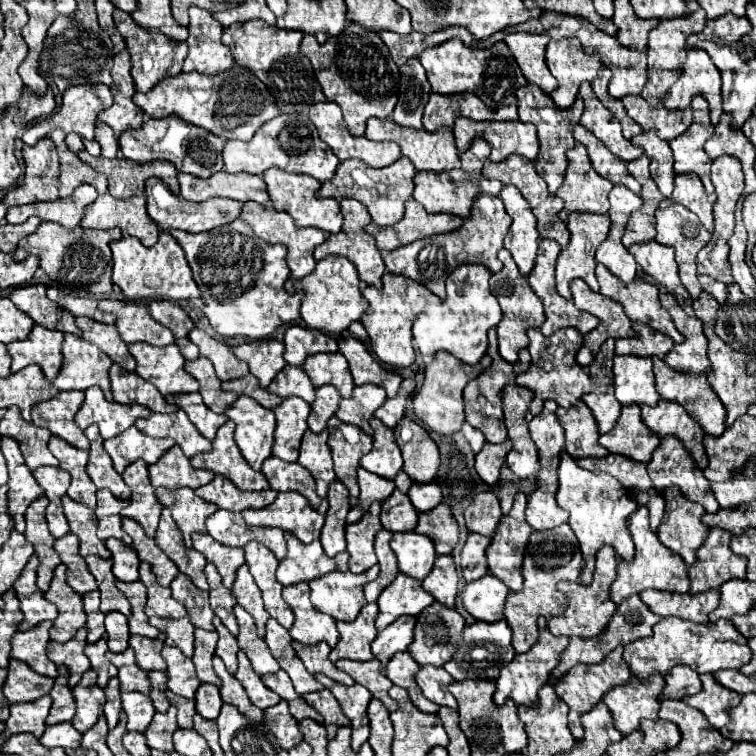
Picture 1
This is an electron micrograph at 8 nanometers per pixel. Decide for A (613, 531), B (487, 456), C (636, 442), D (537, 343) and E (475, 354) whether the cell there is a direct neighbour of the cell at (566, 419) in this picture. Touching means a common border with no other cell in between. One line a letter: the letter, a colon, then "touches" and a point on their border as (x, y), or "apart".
A: touches (570, 454)
B: apart
C: touches (602, 445)
D: touches (570, 406)
E: apart

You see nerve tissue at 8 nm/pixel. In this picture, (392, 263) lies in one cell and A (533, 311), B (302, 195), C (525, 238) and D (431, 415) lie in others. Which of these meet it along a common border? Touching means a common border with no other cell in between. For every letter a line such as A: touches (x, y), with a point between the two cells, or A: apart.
A: touches (500, 260)
B: apart
C: touches (508, 215)
D: apart

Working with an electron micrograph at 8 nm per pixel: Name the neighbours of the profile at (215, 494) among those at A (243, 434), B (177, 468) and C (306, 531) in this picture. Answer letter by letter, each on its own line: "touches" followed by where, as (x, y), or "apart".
A: apart
B: touches (205, 483)
C: touches (261, 507)

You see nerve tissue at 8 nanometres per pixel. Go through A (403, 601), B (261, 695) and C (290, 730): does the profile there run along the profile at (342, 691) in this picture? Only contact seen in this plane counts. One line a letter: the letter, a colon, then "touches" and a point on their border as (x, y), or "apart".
A: apart
B: apart
C: apart

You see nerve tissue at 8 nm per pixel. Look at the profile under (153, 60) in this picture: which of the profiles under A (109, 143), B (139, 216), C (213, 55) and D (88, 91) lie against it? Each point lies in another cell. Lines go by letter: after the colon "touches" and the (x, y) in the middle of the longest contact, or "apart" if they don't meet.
A: apart
B: apart
C: touches (185, 55)
D: apart

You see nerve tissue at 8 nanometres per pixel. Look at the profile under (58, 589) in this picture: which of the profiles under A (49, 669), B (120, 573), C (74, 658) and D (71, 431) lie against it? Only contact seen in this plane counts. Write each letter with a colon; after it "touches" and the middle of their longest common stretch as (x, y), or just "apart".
A: touches (49, 630)
B: apart
C: touches (70, 638)
D: apart

